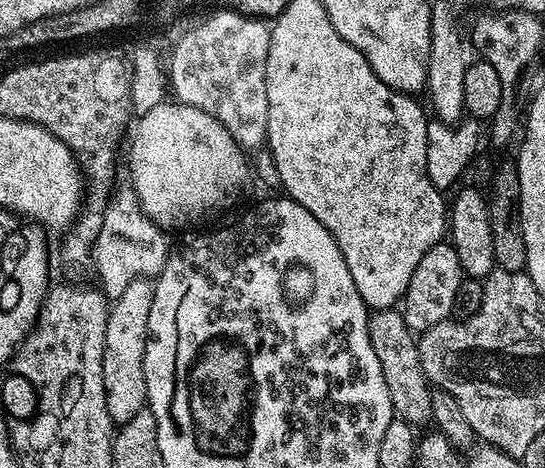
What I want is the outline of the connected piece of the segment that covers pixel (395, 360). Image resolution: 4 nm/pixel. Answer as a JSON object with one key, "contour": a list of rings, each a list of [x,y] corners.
{"contour":[[[394,308],[374,312],[368,318],[368,325],[373,351],[381,361],[382,373],[389,388],[392,410],[412,426],[428,424],[432,418],[432,388],[421,365],[416,334],[405,325],[402,312]]]}

